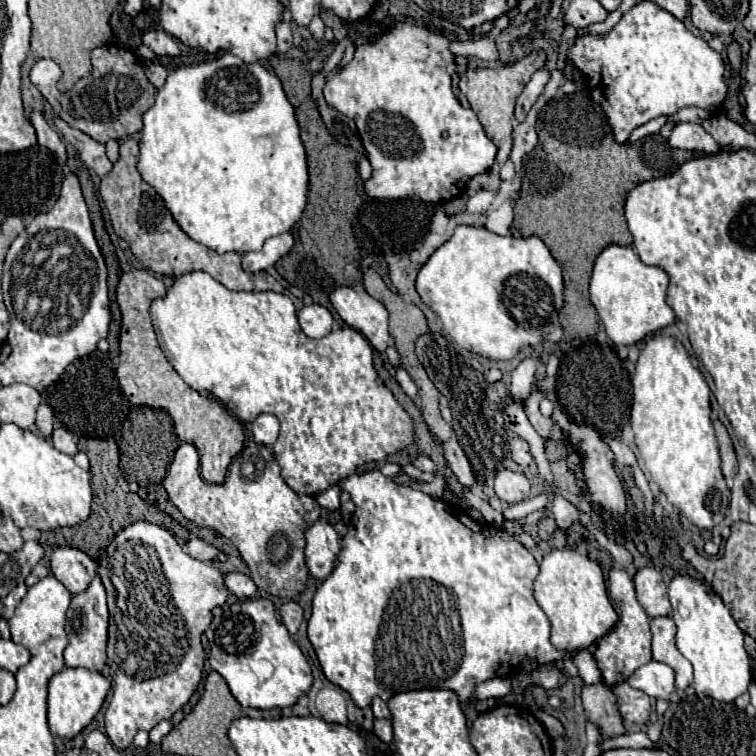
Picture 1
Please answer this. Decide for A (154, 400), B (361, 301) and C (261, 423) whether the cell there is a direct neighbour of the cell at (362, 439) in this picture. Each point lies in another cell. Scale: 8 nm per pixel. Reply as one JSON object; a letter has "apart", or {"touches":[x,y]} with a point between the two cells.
{"A":{"touches":[181,377]},"B":{"touches":[361,335]},"C":{"touches":[277,419]}}

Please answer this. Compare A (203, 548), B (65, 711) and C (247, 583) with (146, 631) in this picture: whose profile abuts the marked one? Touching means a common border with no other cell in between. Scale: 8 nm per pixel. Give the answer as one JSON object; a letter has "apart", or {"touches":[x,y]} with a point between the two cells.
{"A":{"touches":[195,557]},"B":{"touches":[111,687]},"C":{"touches":[226,585]}}

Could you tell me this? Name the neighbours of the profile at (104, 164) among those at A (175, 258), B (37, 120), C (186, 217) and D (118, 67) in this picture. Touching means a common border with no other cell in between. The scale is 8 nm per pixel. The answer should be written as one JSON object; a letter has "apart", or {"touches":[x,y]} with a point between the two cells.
{"A":{"touches":[109,172]},"B":{"touches":[59,135]},"C":"apart","D":{"touches":[79,129]}}

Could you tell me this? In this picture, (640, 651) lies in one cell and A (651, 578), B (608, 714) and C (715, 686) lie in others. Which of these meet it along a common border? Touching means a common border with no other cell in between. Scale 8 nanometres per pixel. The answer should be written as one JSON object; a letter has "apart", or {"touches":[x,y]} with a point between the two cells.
{"A":{"touches":[637,598]},"B":{"touches":[606,685]},"C":"apart"}

